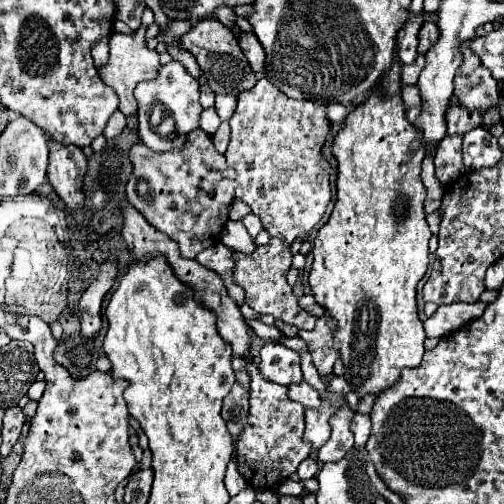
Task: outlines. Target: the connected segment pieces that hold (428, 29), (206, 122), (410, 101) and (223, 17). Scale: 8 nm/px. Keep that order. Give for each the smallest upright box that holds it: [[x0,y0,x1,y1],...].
[[417,22,439,54],[199,108,219,134],[401,86,421,108],[215,6,237,28]]

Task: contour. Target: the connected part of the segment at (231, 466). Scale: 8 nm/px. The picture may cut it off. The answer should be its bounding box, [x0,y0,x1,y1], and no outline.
[224,456,249,497]

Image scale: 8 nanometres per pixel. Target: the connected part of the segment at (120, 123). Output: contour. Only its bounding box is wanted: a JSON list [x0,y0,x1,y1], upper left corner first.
[103,110,125,138]

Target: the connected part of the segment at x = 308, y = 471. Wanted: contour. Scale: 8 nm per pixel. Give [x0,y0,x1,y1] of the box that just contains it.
[297,458,319,480]

